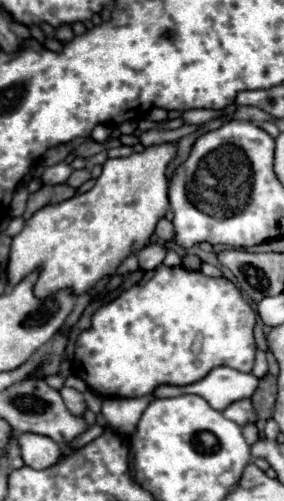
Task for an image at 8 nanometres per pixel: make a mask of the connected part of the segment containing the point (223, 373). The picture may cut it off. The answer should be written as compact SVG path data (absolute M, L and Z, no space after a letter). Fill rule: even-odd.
M220 366L220 368L214 368L202 380L188 386L160 384L152 396L170 398L180 394L196 394L196 396L202 396L212 408L224 410L228 404L236 400L250 398L256 388L258 388L258 378L252 372L240 372L228 366Z

